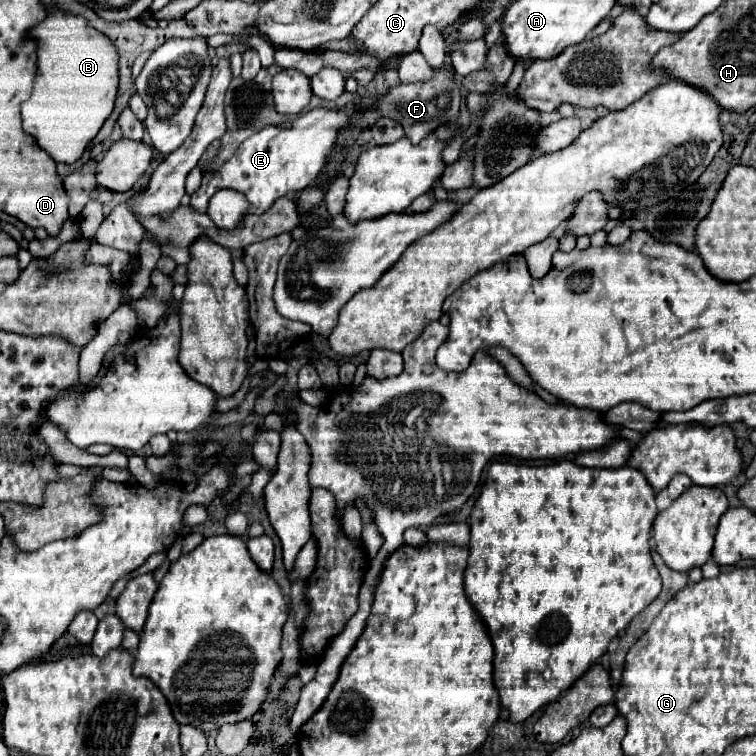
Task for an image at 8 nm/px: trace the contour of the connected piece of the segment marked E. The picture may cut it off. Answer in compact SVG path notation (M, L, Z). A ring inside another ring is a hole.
M346 105L344 109L338 111L318 107L308 113L302 113L290 123L266 127L254 133L238 147L238 151L222 167L218 167L216 171L214 169L204 171L202 185L190 195L190 207L196 209L198 213L206 213L208 201L216 191L234 189L246 197L248 213L262 215L272 207L276 199L296 193L318 179L326 163L326 157L336 143L338 131L346 127L346 121L352 117L356 109L358 105Z

